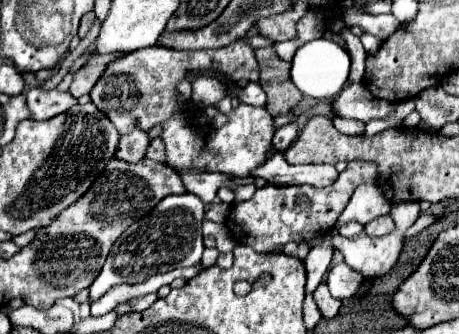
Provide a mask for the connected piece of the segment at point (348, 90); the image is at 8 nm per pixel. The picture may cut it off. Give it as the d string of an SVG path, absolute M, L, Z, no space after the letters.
M352 83L342 89L342 93L332 99L330 103L332 113L336 117L348 117L348 119L358 119L358 121L372 121L372 119L382 119L394 113L394 103L376 99L366 85L362 83Z

